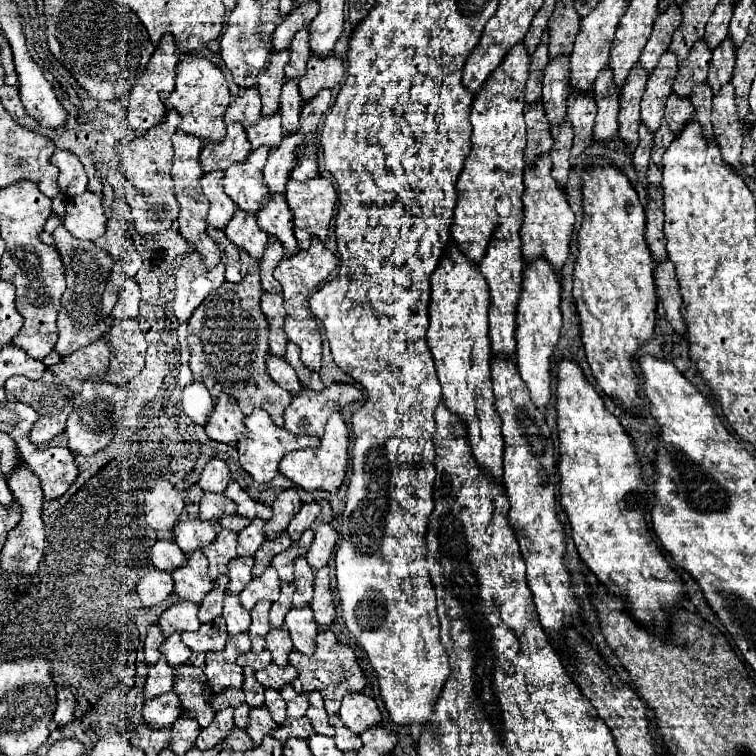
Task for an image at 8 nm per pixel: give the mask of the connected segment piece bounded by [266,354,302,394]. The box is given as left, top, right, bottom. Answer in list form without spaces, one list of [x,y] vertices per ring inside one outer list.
[[[268,354],[266,366],[268,366],[268,374],[272,376],[272,380],[274,380],[278,386],[282,386],[284,390],[288,390],[290,394],[296,394],[296,392],[302,390],[300,380],[298,380],[294,368],[292,368],[284,358],[274,358],[272,354]]]

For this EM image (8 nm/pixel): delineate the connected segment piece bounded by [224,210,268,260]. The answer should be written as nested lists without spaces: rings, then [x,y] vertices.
[[[236,210],[232,222],[226,226],[224,232],[236,248],[246,250],[254,260],[262,258],[268,244],[268,236],[260,230],[254,216],[244,214],[242,210]]]

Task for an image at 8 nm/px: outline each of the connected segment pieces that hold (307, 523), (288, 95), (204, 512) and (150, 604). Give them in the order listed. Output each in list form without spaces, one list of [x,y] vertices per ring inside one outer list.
[[[316,502],[304,504],[304,506],[300,508],[300,512],[292,518],[292,522],[290,522],[290,526],[288,526],[288,536],[292,538],[292,542],[296,542],[296,540],[302,536],[304,530],[308,530],[308,528],[314,526],[318,514],[320,514],[320,506],[318,506]]]
[[[284,82],[282,94],[280,94],[280,116],[282,116],[284,134],[298,132],[300,110],[302,110],[302,98],[298,92],[298,84],[296,82]]]
[[[204,494],[200,502],[200,518],[202,520],[220,520],[222,516],[236,514],[236,504],[224,494]]]
[[[156,568],[150,570],[148,576],[144,576],[138,582],[138,596],[142,600],[142,608],[154,608],[162,604],[172,592],[174,592],[172,576]]]

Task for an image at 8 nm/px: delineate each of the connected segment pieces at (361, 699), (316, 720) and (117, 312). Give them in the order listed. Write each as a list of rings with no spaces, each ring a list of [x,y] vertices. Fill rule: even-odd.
[[[346,694],[340,706],[340,718],[358,736],[382,722],[382,714],[374,698],[366,694]]]
[[[312,692],[312,694],[308,694],[308,698],[310,698],[310,708],[308,708],[308,714],[306,716],[310,718],[314,730],[318,734],[324,734],[324,736],[334,736],[334,728],[328,722],[328,714],[324,710],[322,696],[318,692]]]
[[[134,280],[126,282],[124,288],[120,291],[116,306],[114,306],[114,310],[111,312],[113,318],[120,320],[128,317],[133,318],[133,308],[135,308],[135,311],[138,310],[138,314],[140,314],[140,302],[142,302],[144,290],[140,288],[140,297],[137,296],[136,298],[130,297],[132,292],[138,292],[138,284]]]

